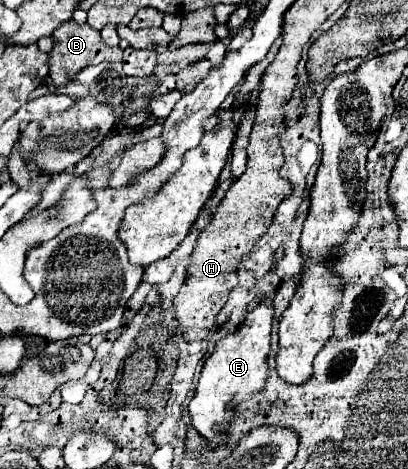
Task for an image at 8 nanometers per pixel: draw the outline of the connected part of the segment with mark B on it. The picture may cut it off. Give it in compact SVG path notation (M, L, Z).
M75 21L63 23L55 33L55 47L49 53L49 65L51 65L51 79L55 83L55 87L63 87L69 79L73 79L73 75L77 75L77 71L81 71L81 67L87 65L97 65L103 61L121 61L123 57L123 49L121 47L109 47L105 43L101 43L101 35L99 31L91 29L87 23L85 25L77 25Z

